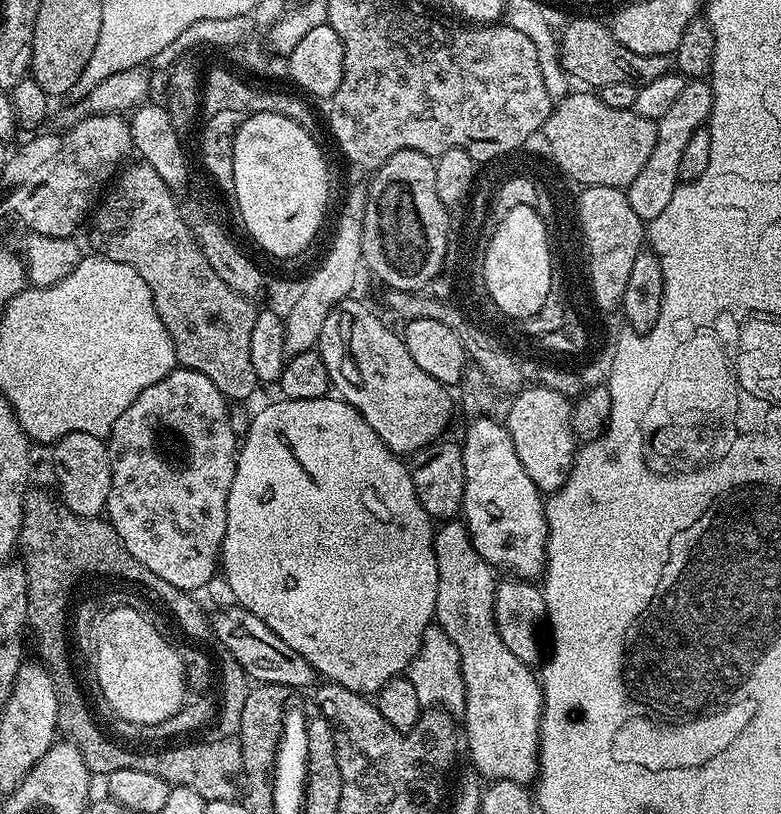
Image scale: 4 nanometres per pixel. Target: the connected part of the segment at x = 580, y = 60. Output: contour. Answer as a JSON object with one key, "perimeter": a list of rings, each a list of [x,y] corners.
{"perimeter":[[[572,20],[558,36],[560,43],[561,66],[572,75],[576,82],[589,89],[598,90],[610,82],[629,80],[637,86],[654,82],[670,70],[667,55],[636,54],[621,48],[615,37],[610,34],[607,23],[599,24],[596,20]]]}

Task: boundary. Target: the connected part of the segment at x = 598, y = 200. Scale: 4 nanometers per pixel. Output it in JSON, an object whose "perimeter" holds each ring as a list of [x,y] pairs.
{"perimeter":[[[600,183],[583,189],[578,199],[581,201],[584,227],[587,228],[592,246],[595,296],[608,314],[623,305],[626,282],[630,282],[634,258],[638,258],[646,240],[646,224],[638,218],[638,214],[634,214],[625,189],[611,188]]]}

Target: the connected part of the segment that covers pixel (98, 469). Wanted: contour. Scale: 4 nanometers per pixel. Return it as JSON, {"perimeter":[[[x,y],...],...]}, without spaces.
{"perimeter":[[[74,431],[56,441],[51,452],[54,476],[59,485],[56,489],[59,499],[80,517],[99,517],[107,507],[112,485],[112,460],[107,443],[96,435]]]}

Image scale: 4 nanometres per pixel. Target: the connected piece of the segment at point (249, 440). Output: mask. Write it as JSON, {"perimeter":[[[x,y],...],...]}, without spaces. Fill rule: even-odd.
{"perimeter":[[[329,394],[322,398],[306,398],[305,400],[289,400],[280,398],[277,404],[268,404],[252,420],[248,428],[248,437],[243,437],[236,458],[236,473],[230,486],[228,513],[226,514],[226,534],[224,545],[220,548],[219,563],[222,565],[223,579],[230,582],[230,590],[234,590],[236,604],[250,610],[290,650],[298,650],[306,662],[317,673],[324,675],[325,681],[341,684],[361,694],[375,694],[386,682],[395,676],[407,673],[412,660],[418,654],[418,646],[426,630],[433,627],[438,602],[438,562],[436,561],[436,545],[434,543],[434,521],[426,514],[422,502],[418,502],[418,494],[414,490],[412,473],[409,465],[404,464],[397,453],[391,452],[370,430],[366,418],[358,414],[354,406]]]}

